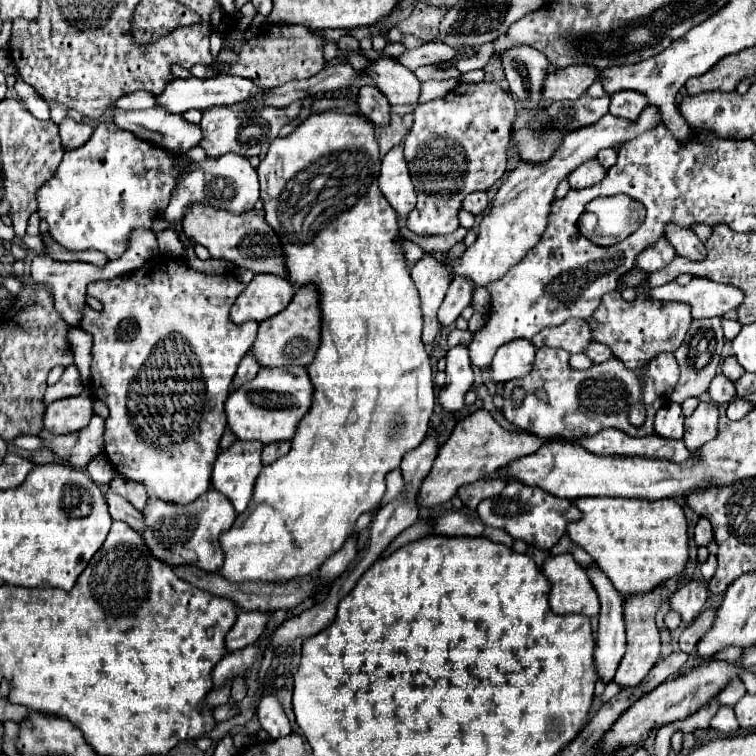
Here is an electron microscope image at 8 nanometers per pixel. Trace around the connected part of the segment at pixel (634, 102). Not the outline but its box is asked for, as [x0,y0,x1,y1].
[609,91,647,119]

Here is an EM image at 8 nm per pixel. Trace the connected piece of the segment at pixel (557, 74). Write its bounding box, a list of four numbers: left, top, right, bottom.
[541,65,597,101]

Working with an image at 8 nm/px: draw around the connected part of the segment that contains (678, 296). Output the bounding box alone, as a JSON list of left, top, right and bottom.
[651,277,745,319]

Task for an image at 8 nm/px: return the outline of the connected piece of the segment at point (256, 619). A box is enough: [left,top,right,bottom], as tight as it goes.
[225,611,269,651]

